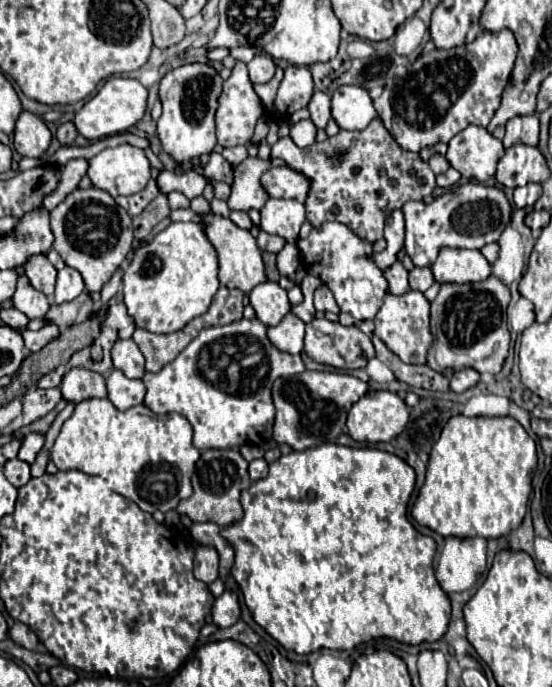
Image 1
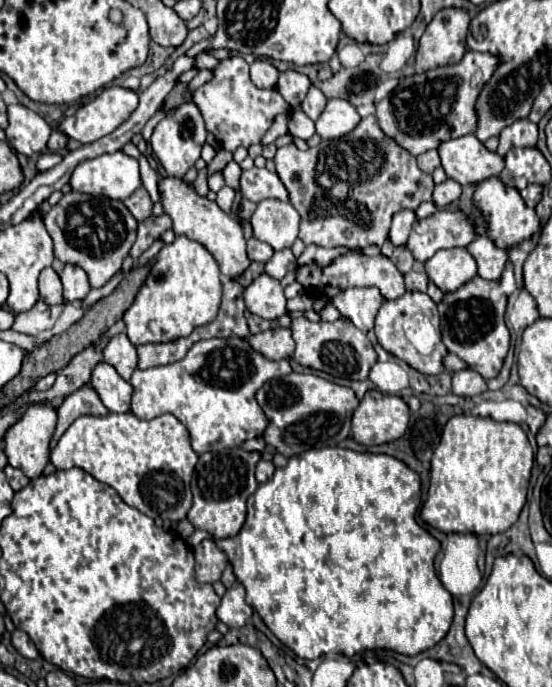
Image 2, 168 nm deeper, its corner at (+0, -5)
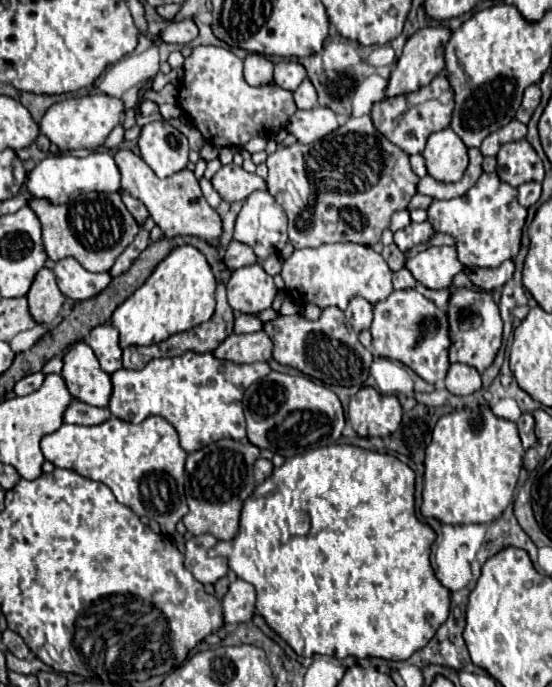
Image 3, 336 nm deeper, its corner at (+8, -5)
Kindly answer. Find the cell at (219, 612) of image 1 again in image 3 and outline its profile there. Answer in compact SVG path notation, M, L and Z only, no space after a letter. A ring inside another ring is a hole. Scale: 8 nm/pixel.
M234 578L232 584L230 584L228 594L222 600L224 622L226 624L242 624L242 622L252 620L254 602L256 602L254 586L240 580L240 578Z

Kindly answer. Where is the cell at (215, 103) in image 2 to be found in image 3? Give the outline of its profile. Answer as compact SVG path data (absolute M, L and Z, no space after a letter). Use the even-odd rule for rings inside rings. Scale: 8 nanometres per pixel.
M194 46L182 68L184 76L178 104L190 116L204 140L216 148L242 146L254 136L270 138L276 130L282 130L288 118L298 110L290 90L284 90L274 82L258 88L250 86L242 76L242 60L228 48Z

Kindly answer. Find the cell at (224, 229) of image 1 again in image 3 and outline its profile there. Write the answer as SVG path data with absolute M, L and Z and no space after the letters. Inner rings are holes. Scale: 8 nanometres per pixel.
M124 148L116 150L114 160L116 160L116 166L118 166L120 176L122 176L120 178L120 188L124 192L128 192L130 196L136 196L148 208L150 216L162 228L164 236L168 236L168 238L198 236L206 242L214 242L214 240L220 238L220 234L222 234L220 216L214 208L208 206L192 170L184 168L182 172L176 172L174 176L162 180L148 168L148 164L140 156L136 156L130 150L124 150Z

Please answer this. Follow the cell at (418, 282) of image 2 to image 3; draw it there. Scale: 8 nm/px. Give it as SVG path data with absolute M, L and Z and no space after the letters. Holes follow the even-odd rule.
M400 268L400 270L394 272L392 284L394 284L394 290L404 290L404 288L414 288L416 280L414 280L414 276L406 268Z

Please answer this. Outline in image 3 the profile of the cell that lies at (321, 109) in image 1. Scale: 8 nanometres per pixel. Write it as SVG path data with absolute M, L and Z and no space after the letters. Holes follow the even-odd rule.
M304 78L304 82L298 86L298 90L294 92L294 100L296 100L296 106L300 110L308 110L308 108L314 108L318 104L318 96L312 82L308 78Z

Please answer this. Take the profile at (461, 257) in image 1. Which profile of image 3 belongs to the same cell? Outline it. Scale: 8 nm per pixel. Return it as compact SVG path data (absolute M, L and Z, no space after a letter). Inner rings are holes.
M454 246L428 248L406 262L412 276L426 288L448 288L452 278L462 272L460 262L456 262Z

